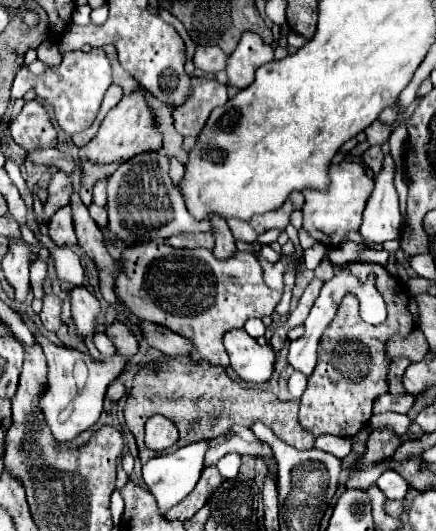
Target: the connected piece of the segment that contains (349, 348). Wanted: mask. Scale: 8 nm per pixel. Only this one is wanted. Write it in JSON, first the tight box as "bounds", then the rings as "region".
{"bounds":[300,264,414,438],"region":[[[348,264],[348,270],[358,278],[366,280],[370,272],[376,274],[376,288],[384,296],[384,302],[388,306],[388,318],[384,324],[372,326],[362,320],[358,298],[348,294],[342,298],[340,308],[326,328],[326,332],[320,338],[318,344],[318,364],[314,372],[308,378],[308,388],[300,398],[300,424],[310,430],[314,436],[320,434],[334,434],[350,438],[358,434],[362,428],[366,428],[370,416],[372,416],[372,404],[378,396],[388,392],[386,384],[386,372],[390,360],[386,360],[386,354],[382,352],[386,340],[398,332],[406,334],[414,328],[410,320],[410,312],[406,312],[406,304],[410,302],[410,294],[394,276],[386,276],[386,268],[380,264]]]}

